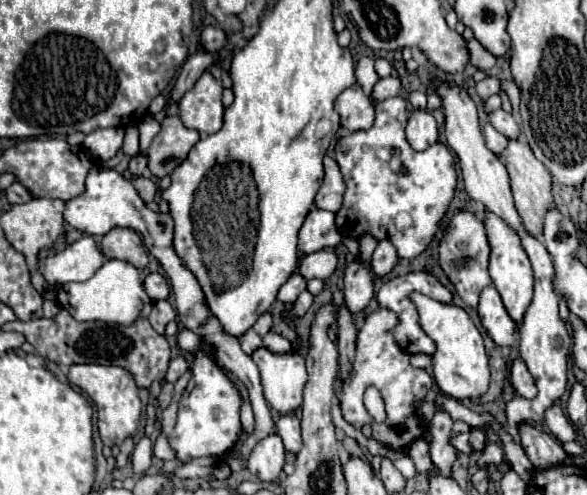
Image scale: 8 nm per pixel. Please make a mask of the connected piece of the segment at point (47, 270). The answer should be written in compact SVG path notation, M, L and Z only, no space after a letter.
M91 235L67 245L53 257L39 261L39 271L51 287L59 287L71 281L87 281L101 265L105 255Z

